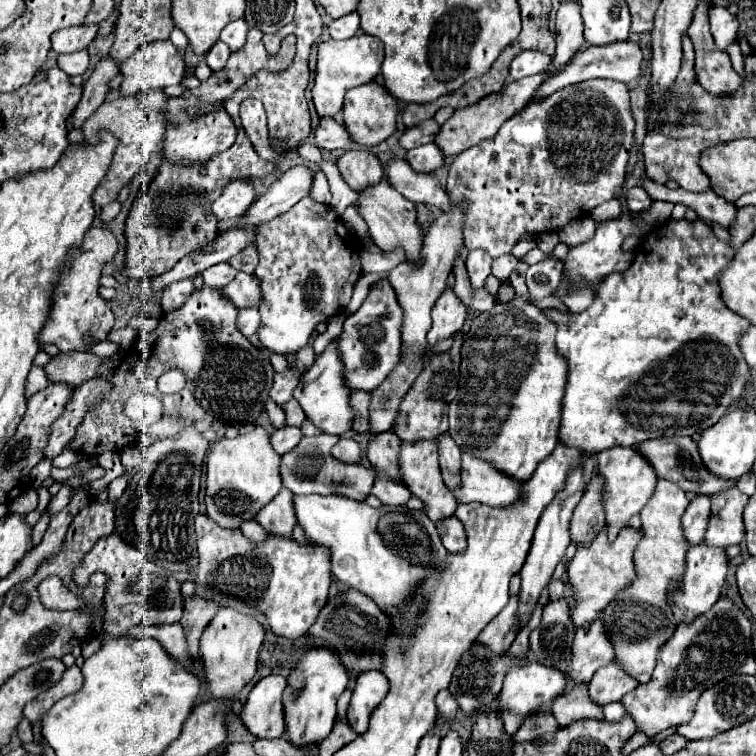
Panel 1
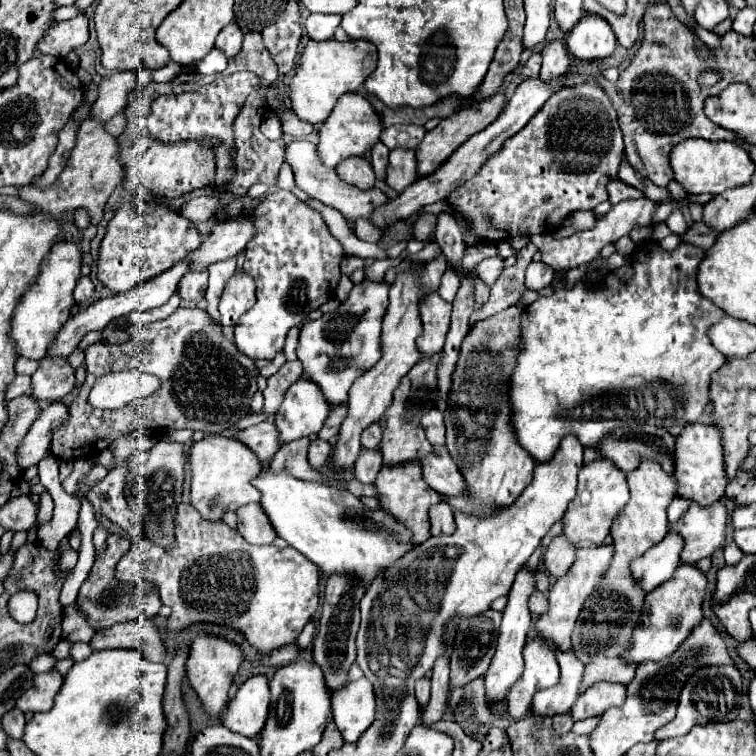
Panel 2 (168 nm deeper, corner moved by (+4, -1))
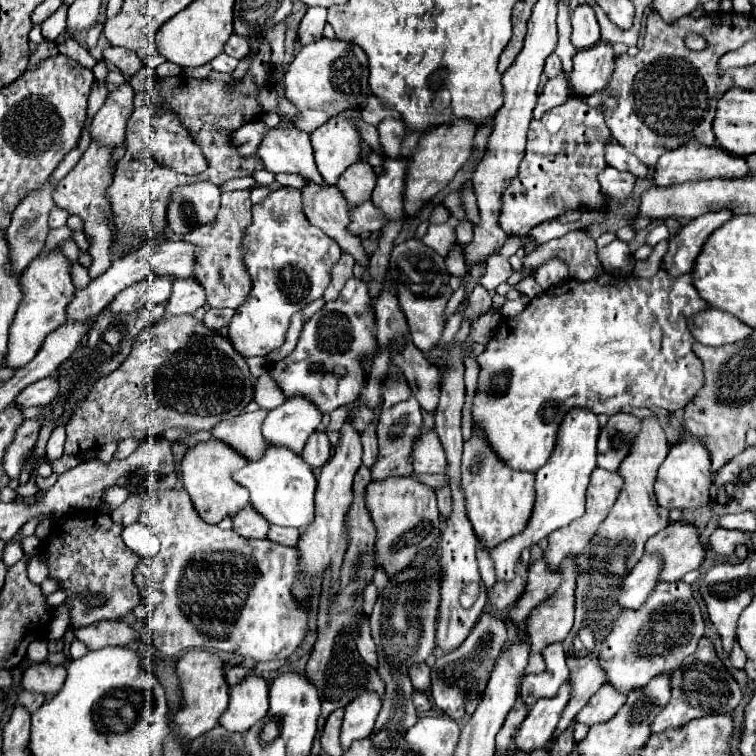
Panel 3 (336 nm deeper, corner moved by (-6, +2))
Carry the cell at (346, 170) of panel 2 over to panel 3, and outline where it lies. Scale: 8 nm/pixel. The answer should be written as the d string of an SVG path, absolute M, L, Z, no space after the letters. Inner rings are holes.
M358 160L358 162L350 164L350 168L346 168L346 172L342 172L336 188L342 192L342 196L346 198L346 202L350 206L356 206L356 204L370 200L374 184L376 184L376 174L374 174L372 166L364 160Z

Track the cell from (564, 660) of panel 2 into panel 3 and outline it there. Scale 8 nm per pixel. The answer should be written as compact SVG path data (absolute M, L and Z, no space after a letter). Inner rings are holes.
M566 682L554 698L542 698L530 708L530 714L520 724L514 744L520 752L534 752L538 748L544 748L548 740L552 738L556 724L560 720L560 714L570 698L570 682Z

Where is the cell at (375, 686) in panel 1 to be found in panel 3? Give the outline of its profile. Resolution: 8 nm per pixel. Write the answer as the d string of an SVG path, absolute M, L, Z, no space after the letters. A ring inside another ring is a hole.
M364 690L358 698L354 698L346 706L344 722L342 722L342 748L344 750L348 750L354 740L360 740L372 734L380 708L382 708L380 698L368 690Z

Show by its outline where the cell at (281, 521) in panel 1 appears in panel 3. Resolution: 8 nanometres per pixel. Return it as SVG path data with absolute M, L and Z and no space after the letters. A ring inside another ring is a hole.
M252 506L242 508L234 518L232 518L232 530L244 538L266 538L270 522L262 518Z

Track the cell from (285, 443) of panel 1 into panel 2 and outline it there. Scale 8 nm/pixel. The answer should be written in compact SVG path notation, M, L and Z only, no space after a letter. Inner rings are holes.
M272 421L252 425L244 431L240 431L236 435L236 439L246 443L264 465L268 465L272 455L280 449L280 435L276 435L276 425Z

